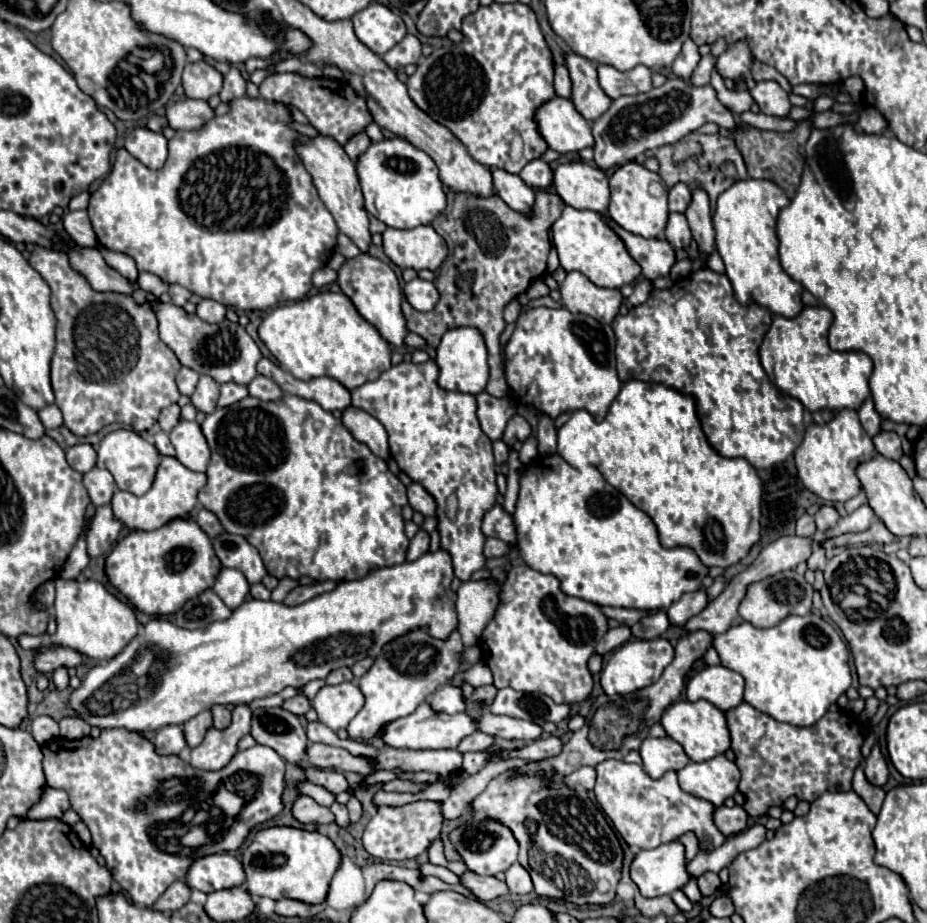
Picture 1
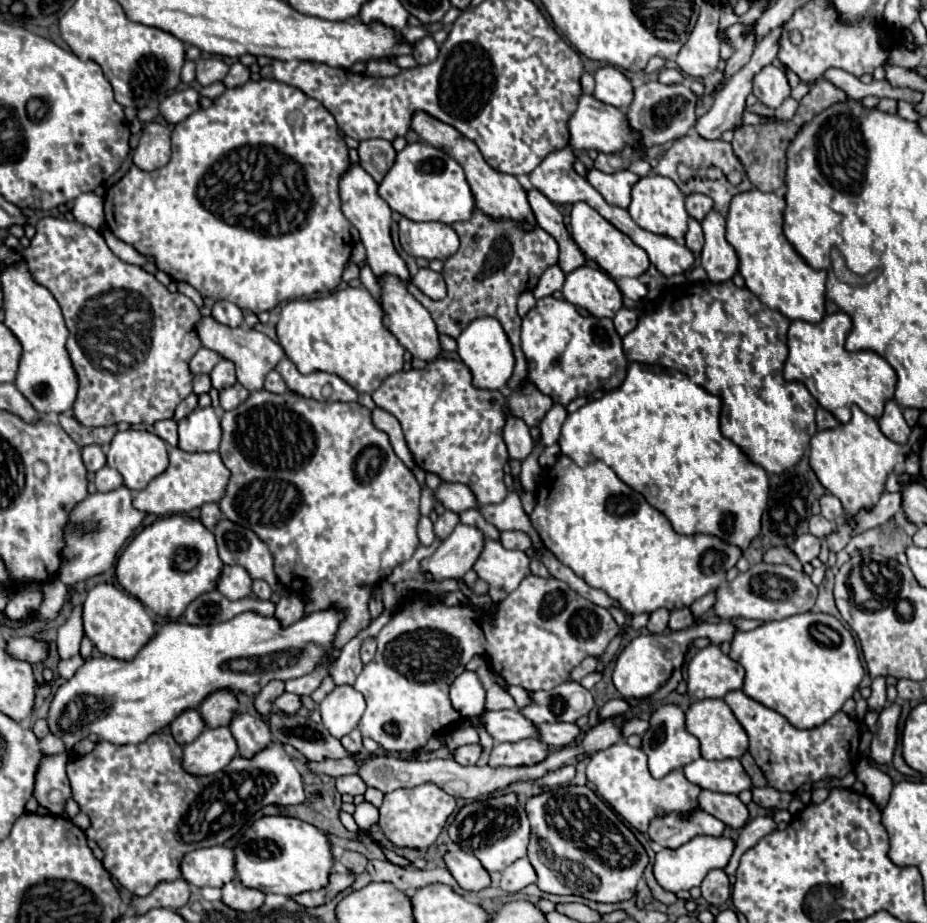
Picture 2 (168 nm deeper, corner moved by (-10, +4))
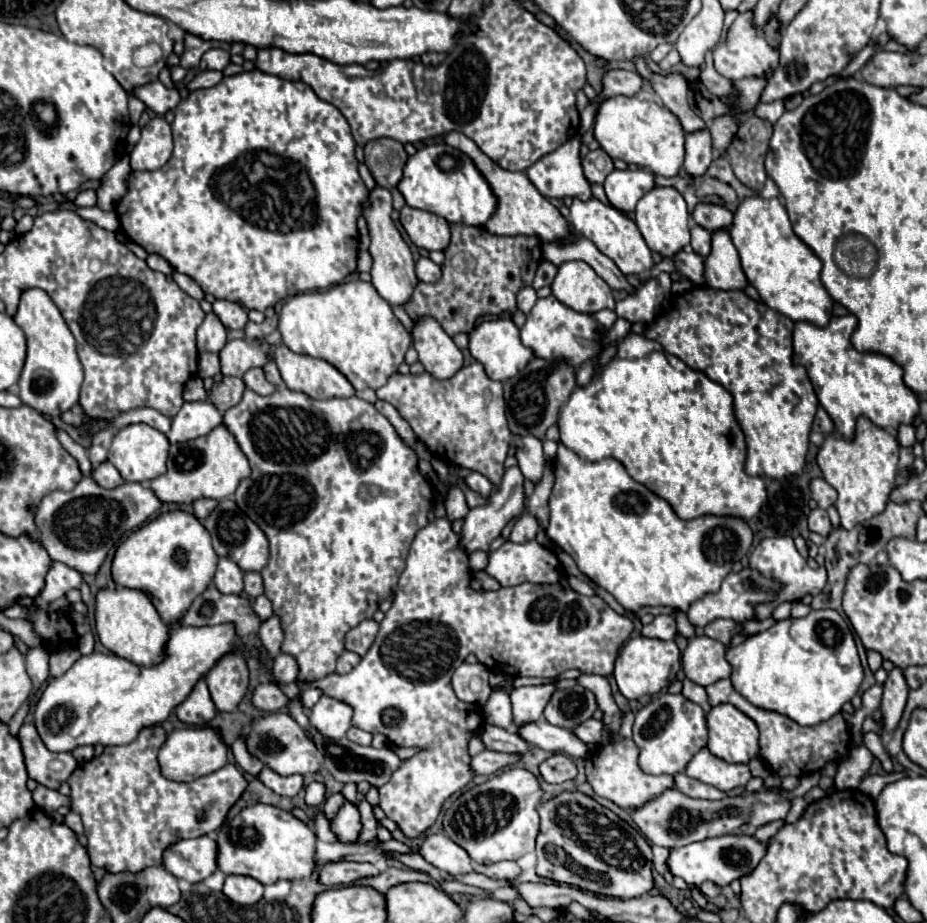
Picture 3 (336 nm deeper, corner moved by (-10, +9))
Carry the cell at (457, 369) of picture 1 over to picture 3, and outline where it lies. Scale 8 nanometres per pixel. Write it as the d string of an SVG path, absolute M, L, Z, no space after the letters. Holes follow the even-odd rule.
M496 319L496 321L484 321L480 327L476 327L470 333L470 353L476 361L480 361L488 373L490 379L504 381L514 377L514 373L522 371L528 361L534 357L534 351L526 345L522 345L520 329L512 319Z

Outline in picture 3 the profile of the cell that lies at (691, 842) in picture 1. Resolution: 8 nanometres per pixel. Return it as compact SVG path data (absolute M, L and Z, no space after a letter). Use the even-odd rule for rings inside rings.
M666 789L662 795L650 799L646 805L632 809L630 817L638 825L638 829L642 831L648 843L676 849L676 847L684 847L696 841L710 839L710 837L728 835L746 823L750 829L758 829L776 819L786 819L790 807L792 807L792 801L786 799L782 791L778 789L764 789L764 791L738 795L738 797L724 797L720 801L692 799L680 793L678 789Z

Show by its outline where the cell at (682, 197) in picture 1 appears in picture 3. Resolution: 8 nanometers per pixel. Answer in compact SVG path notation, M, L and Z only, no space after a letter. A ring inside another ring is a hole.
M700 203L694 213L692 219L702 225L706 231L718 231L718 229L728 229L732 225L734 215L720 205L712 205L712 203Z

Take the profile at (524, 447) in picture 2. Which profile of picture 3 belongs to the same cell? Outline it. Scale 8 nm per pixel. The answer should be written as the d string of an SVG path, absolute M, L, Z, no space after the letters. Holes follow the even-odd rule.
M526 435L526 437L514 437L514 445L516 445L516 459L520 471L528 481L536 485L542 479L542 471L546 465L542 455L542 443L536 437Z

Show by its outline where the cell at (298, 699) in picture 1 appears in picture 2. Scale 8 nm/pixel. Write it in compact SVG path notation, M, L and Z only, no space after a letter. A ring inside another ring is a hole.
M284 692L278 700L276 700L276 708L284 714L296 714L300 708L302 708L302 700L300 696L296 694L290 694L290 692Z

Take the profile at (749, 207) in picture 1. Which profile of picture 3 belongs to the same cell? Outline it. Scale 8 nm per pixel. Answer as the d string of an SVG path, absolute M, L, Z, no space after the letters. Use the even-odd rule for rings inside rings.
M758 195L744 199L734 213L734 223L728 233L738 249L748 281L770 309L790 317L792 321L808 321L818 327L828 325L834 301L820 281L822 261L792 231L792 223L780 199L764 201Z

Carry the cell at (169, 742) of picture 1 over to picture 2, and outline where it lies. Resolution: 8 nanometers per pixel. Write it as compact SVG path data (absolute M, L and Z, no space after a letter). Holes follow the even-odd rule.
M186 710L182 712L172 724L170 724L170 732L174 736L174 740L184 746L184 744L190 744L194 742L194 738L206 728L204 720L200 718L198 710Z

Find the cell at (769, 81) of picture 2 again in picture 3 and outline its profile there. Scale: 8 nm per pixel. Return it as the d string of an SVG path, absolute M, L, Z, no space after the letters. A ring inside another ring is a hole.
M746 11L736 17L736 21L728 29L726 41L718 43L712 49L712 55L716 61L716 71L730 81L738 81L744 77L768 77L778 65L778 51L774 51L754 27L754 11Z

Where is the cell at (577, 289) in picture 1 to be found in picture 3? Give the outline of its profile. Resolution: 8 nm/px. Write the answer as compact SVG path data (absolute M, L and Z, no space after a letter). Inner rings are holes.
M566 261L550 285L554 297L570 309L594 315L602 309L614 309L612 289L584 261Z

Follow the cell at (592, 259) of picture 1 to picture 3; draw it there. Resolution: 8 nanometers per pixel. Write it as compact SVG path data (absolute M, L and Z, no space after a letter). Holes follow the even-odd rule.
M590 197L590 201L574 199L574 203L570 205L570 219L572 219L572 229L584 239L592 241L606 257L610 257L620 267L624 275L640 275L642 271L652 269L654 265L652 251L644 243L636 223L622 211L614 209L608 203L602 203L596 197Z

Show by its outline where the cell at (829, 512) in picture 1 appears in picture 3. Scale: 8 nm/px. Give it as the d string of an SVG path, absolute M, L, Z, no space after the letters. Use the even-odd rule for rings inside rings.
M824 479L810 481L810 495L818 503L818 507L822 507L822 509L828 509L836 501L836 491Z

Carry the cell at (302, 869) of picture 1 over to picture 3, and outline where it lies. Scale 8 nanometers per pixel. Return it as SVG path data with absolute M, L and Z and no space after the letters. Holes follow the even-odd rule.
M256 803L242 809L234 819L218 829L218 869L226 875L248 875L262 885L276 883L278 879L306 879L314 871L316 835L288 811L272 805Z

